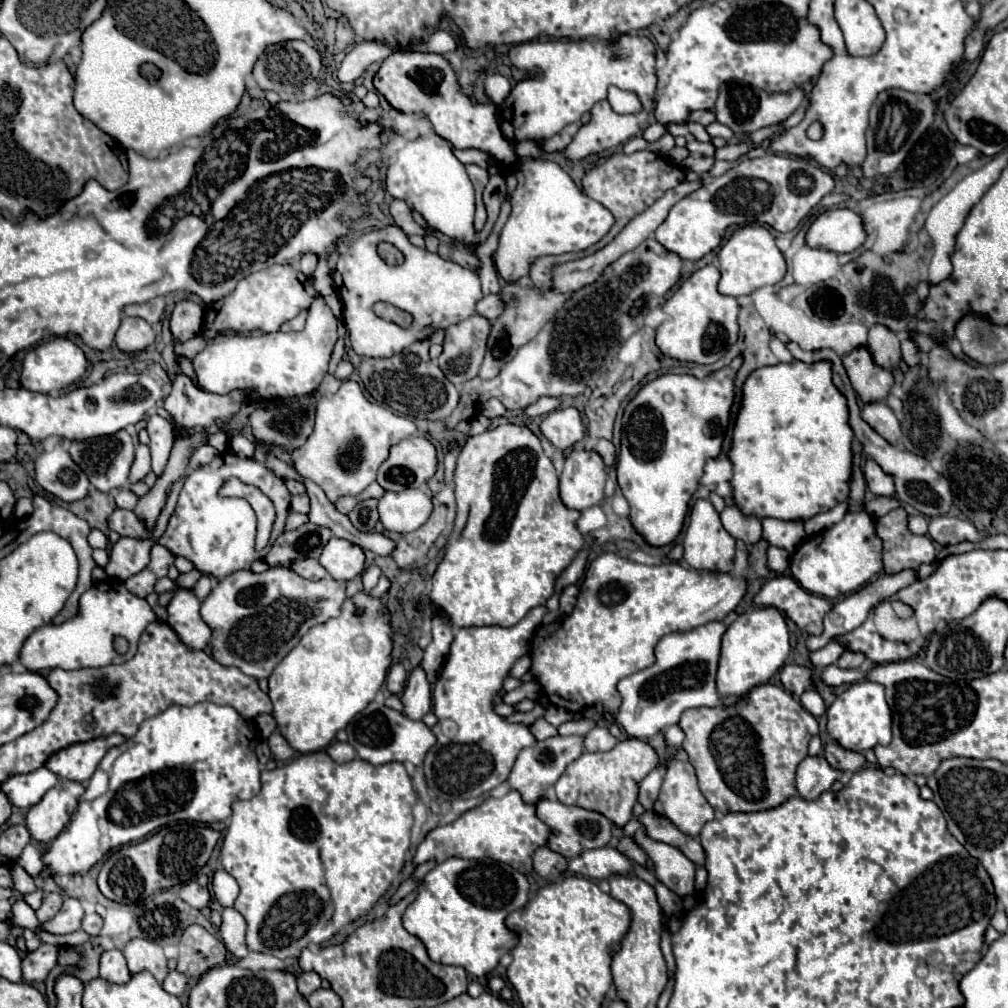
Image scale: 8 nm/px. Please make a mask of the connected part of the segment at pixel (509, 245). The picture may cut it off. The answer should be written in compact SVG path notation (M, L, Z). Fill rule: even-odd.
M526 160L516 170L518 186L510 198L512 212L500 232L494 264L506 282L516 282L530 274L530 266L540 256L582 252L594 246L614 224L614 216L596 200L582 194L574 180L554 162Z

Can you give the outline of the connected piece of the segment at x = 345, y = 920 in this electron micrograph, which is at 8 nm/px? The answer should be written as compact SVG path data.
M320 750L300 756L282 768L264 770L262 780L264 790L254 798L232 804L232 820L220 852L224 870L234 876L240 886L234 908L248 922L248 948L276 958L298 958L300 950L310 944L325 946L343 942L344 926L354 920L357 920L354 925L358 928L373 921L374 914L376 918L383 916L388 899L382 896L404 866L404 852L410 846L414 822L412 808L418 802L404 766L400 762L372 766L360 758L336 766L336 762Z

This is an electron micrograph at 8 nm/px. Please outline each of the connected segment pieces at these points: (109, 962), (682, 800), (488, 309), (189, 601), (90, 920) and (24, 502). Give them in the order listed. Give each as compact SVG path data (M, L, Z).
M108 950L100 958L100 978L112 982L112 984L124 984L128 982L130 970L126 966L124 954L120 950Z
M668 760L668 770L662 782L662 790L660 790L660 802L664 806L664 814L668 820L672 820L672 824L676 828L680 828L684 834L690 836L698 836L702 826L710 820L714 820L714 808L708 804L708 800L702 796L700 788L698 788L698 780L694 774L694 768L690 762L680 762L680 760Z
M490 294L490 296L484 296L478 306L476 306L476 312L486 316L490 322L494 322L502 312L504 312L504 300L500 298L500 294Z
M178 590L168 604L168 624L190 650L206 650L212 630L200 618L200 600L192 590Z
M88 914L84 920L82 920L82 930L90 936L98 936L100 934L100 928L102 928L102 918L98 914Z
M20 498L18 502L16 502L16 506L14 506L14 516L16 518L28 518L30 514L32 514L32 500L28 500L28 498Z

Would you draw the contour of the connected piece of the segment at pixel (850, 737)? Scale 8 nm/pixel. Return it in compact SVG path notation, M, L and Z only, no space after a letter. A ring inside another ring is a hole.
M868 680L852 684L848 690L836 696L836 700L826 710L826 716L828 716L828 722L826 722L828 734L846 750L864 752L878 744L890 744L892 716L884 698L884 688L880 684L874 684Z

